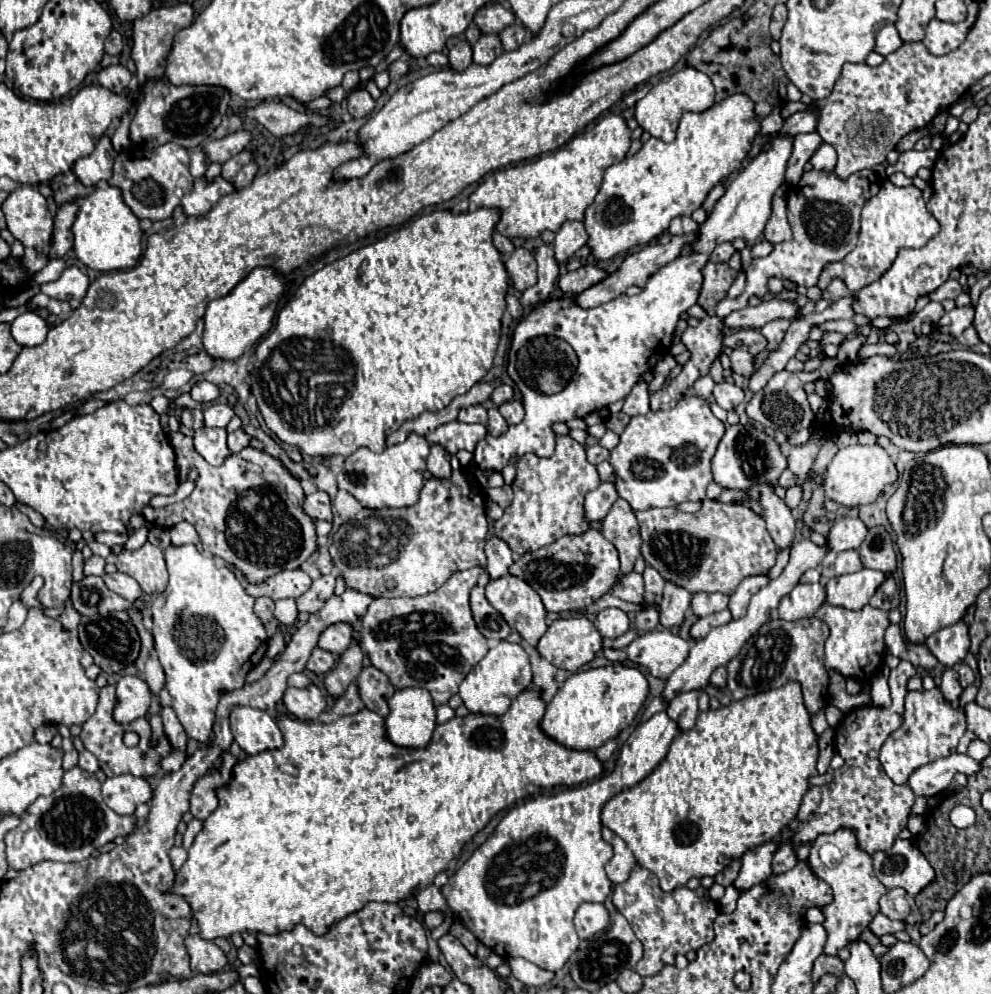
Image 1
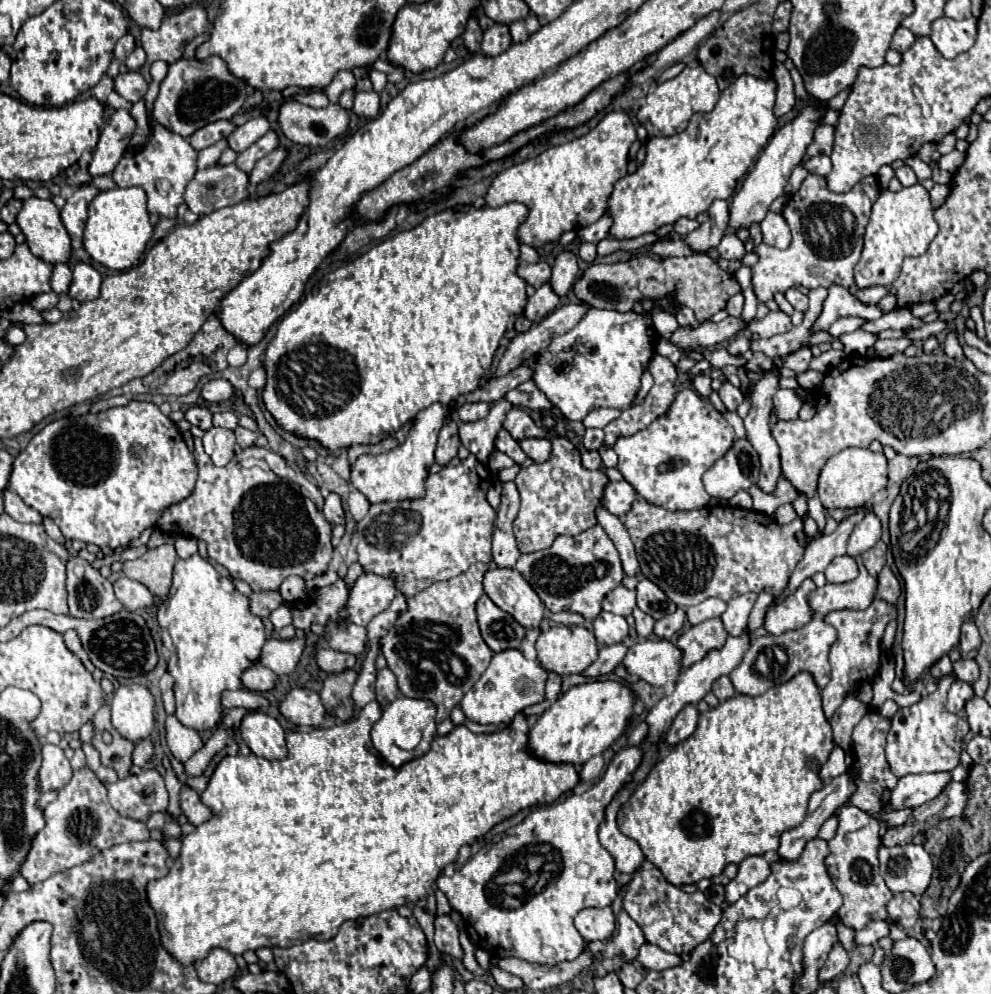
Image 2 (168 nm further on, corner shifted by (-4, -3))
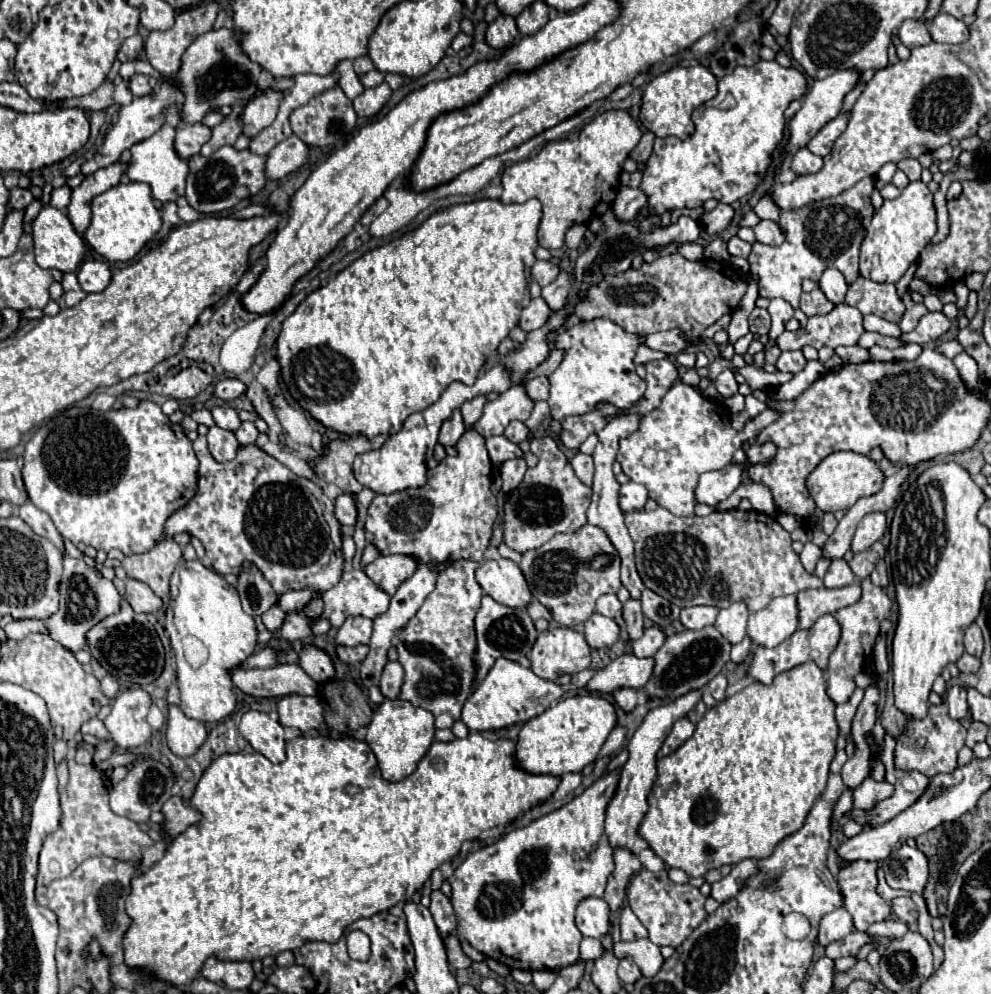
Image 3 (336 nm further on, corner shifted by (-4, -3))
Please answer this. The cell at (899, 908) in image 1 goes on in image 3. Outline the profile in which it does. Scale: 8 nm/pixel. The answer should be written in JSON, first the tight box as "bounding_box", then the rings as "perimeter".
{"bounding_box":[890,897,918,925],"perimeter":[[[896,897],[896,899],[892,899],[890,903],[892,903],[892,911],[898,915],[900,921],[904,921],[904,923],[908,923],[908,925],[910,925],[910,923],[916,923],[916,919],[918,919],[918,909],[916,909],[916,905],[910,897]]]}

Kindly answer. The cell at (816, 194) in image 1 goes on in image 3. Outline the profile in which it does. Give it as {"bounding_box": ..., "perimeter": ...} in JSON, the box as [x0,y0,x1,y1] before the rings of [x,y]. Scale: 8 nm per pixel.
{"bounding_box":[748,177,874,305],"perimeter":[[[866,177],[866,179],[858,181],[852,189],[840,193],[838,197],[828,197],[828,199],[810,203],[810,205],[806,205],[806,207],[800,207],[800,209],[782,211],[778,223],[780,223],[782,229],[786,231],[786,241],[784,241],[782,245],[775,247],[752,245],[752,253],[750,253],[750,257],[748,257],[752,275],[758,275],[758,293],[760,293],[760,297],[766,297],[766,299],[782,297],[782,299],[786,299],[790,305],[798,305],[802,281],[804,281],[804,279],[812,279],[812,281],[818,283],[818,281],[820,281],[820,275],[822,275],[828,267],[838,269],[838,271],[846,277],[846,283],[852,285],[852,283],[858,279],[858,275],[860,275],[860,273],[858,273],[858,249],[860,249],[862,239],[864,239],[864,235],[866,235],[864,217],[870,219],[872,213],[874,213],[874,207],[872,207],[872,201],[870,201],[872,189],[874,189],[874,179],[872,179],[872,177]]]}

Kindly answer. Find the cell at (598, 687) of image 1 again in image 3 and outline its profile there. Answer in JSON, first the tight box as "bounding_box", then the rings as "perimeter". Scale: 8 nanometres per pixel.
{"bounding_box":[516,693,616,775],"perimeter":[[[596,693],[566,697],[522,727],[516,741],[516,763],[520,769],[534,775],[564,775],[580,771],[596,759],[606,737],[616,727],[616,721],[616,707]]]}

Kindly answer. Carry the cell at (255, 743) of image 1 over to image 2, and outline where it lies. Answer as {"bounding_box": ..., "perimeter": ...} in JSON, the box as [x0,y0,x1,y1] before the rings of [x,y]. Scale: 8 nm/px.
{"bounding_box":[240,713,286,761],"perimeter":[[[246,713],[240,725],[240,733],[254,755],[270,761],[286,757],[284,729],[274,717],[266,713]]]}

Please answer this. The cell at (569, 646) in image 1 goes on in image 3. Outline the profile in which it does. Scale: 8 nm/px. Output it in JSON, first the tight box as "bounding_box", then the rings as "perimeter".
{"bounding_box":[530,627,590,681],"perimeter":[[[554,627],[538,635],[532,651],[530,651],[532,671],[544,679],[556,681],[560,675],[574,675],[586,667],[590,667],[590,647],[584,643],[584,635],[570,627]]]}

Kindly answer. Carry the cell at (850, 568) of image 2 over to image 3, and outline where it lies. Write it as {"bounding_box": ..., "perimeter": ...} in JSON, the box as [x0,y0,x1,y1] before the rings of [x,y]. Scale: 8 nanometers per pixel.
{"bounding_box":[824,559,856,587],"perimeter":[[[834,559],[824,577],[826,587],[844,587],[854,581],[856,581],[856,577],[852,575],[852,569],[848,567],[848,563],[844,559]]]}

